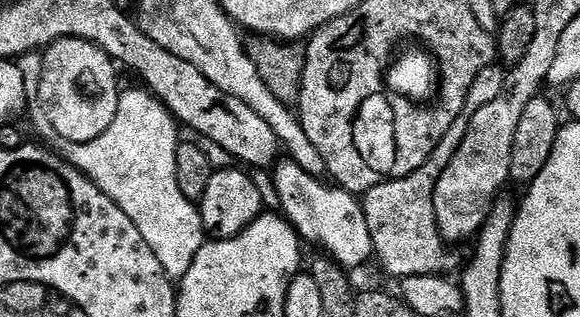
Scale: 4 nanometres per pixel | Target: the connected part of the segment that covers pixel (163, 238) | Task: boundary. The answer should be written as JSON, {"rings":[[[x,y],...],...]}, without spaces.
{"rings":[[[31,52],[20,55],[16,60],[18,68],[24,74],[25,97],[27,105],[27,117],[36,133],[46,146],[49,146],[54,153],[62,156],[71,166],[77,168],[87,178],[98,185],[103,193],[109,197],[123,213],[137,226],[148,242],[153,253],[161,262],[161,267],[165,269],[166,275],[172,282],[180,282],[185,273],[189,271],[190,265],[196,259],[197,253],[207,241],[207,234],[198,206],[185,197],[184,193],[177,185],[177,149],[181,142],[181,137],[177,135],[179,130],[175,117],[158,98],[143,87],[137,89],[122,90],[119,94],[117,113],[114,114],[113,123],[109,125],[105,133],[93,141],[79,143],[71,142],[68,138],[63,138],[55,129],[53,123],[49,121],[48,115],[40,101],[41,73],[44,72],[44,61],[40,52]]]}

